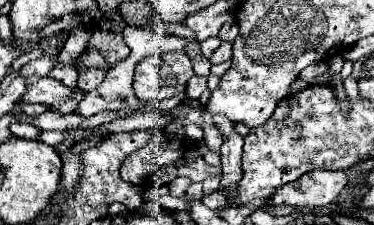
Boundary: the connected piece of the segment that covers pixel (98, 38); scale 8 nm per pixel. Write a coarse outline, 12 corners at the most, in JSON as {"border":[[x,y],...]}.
{"border":[[95,28],[89,46],[97,46],[109,66],[129,56],[117,32]]}

